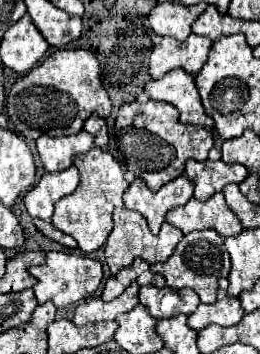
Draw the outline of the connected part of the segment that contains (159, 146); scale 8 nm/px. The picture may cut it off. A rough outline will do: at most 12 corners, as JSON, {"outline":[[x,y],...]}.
{"outline":[[163,101],[115,119],[123,167],[151,191],[205,161],[211,131]]}

